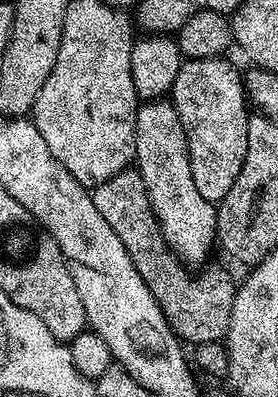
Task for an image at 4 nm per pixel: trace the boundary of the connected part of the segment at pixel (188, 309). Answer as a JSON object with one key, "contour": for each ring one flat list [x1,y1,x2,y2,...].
{"contour":[[137,167,125,168,120,174,108,178,93,189,92,195,96,210,100,210,104,218,108,218,112,230,116,230,120,237,120,242,124,242,140,278,144,278,148,290,169,320,170,327,190,346,221,341,230,329,236,280,234,284,233,278,224,269,210,268,211,266,203,267,199,276,190,273,193,271,179,260,164,238,162,227,146,193,146,183]]}

